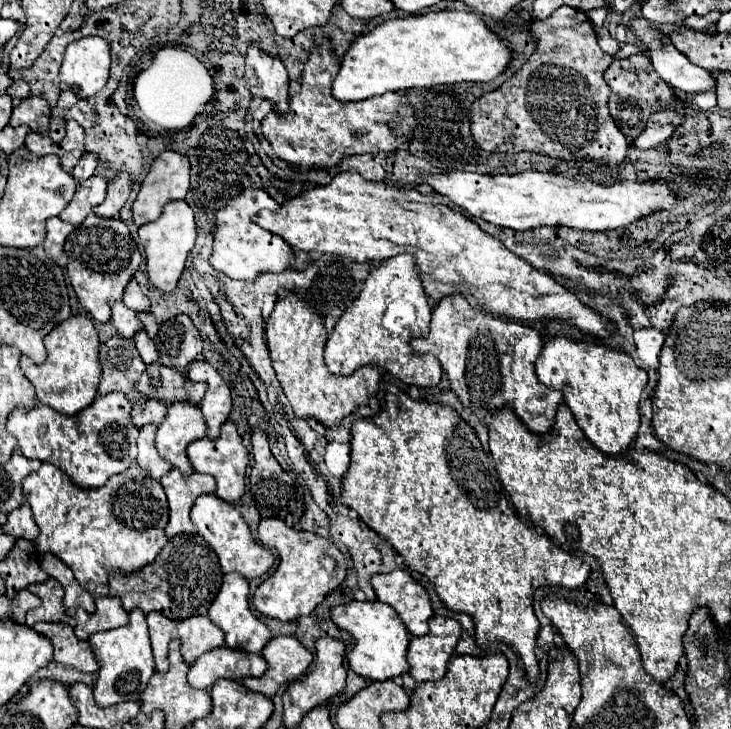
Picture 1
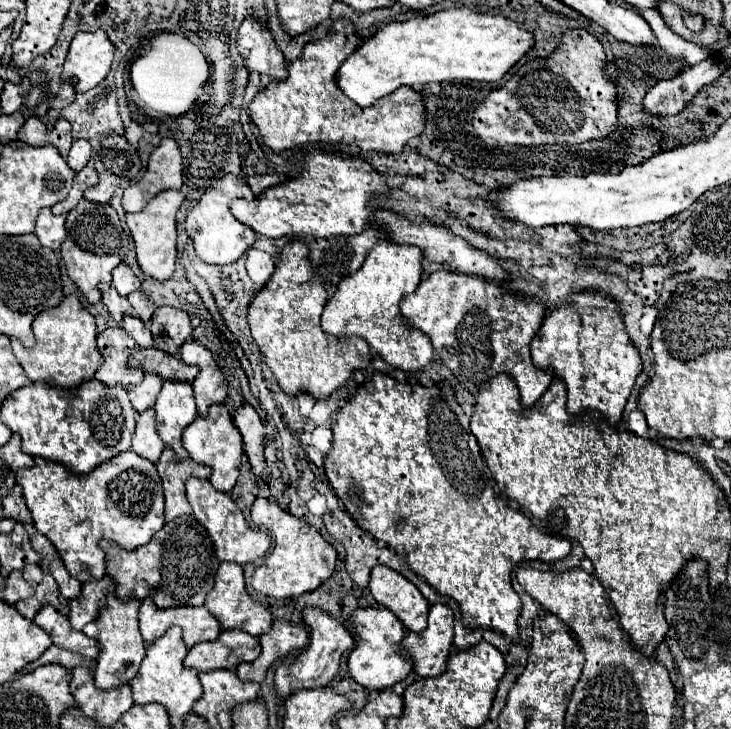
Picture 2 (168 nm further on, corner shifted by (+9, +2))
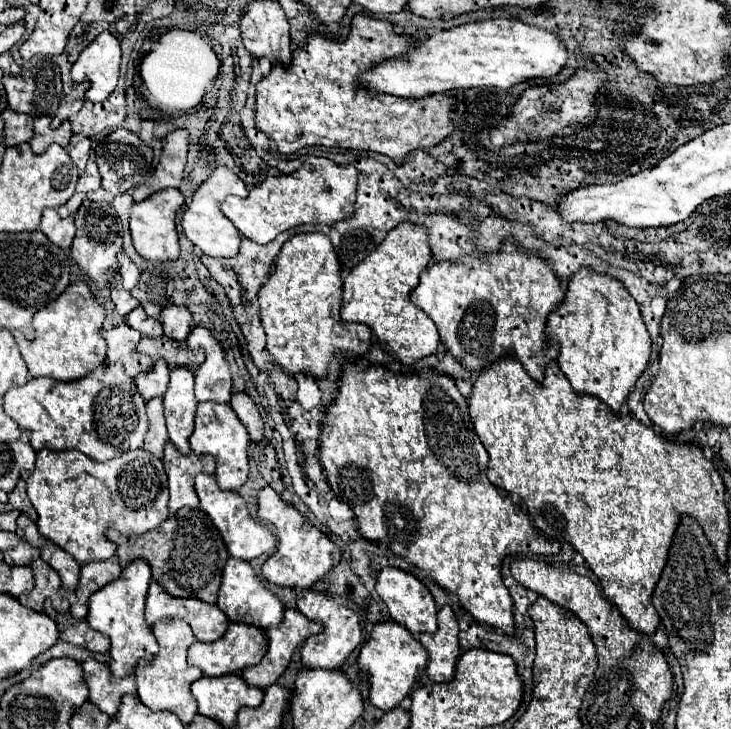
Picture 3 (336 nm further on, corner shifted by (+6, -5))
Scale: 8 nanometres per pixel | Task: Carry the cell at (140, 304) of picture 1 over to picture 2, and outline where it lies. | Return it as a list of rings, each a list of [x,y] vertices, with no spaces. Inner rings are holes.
[[[126,262],[118,264],[118,266],[114,268],[112,276],[114,276],[112,284],[114,284],[114,288],[120,292],[120,296],[128,296],[130,292],[134,292],[134,290],[140,288],[140,280],[136,278],[136,274],[130,270],[130,266],[128,266]]]

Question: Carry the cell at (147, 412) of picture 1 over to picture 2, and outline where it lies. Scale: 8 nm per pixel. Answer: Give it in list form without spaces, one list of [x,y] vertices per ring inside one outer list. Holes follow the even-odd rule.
[[[146,374],[144,380],[136,386],[130,384],[128,396],[130,396],[134,410],[144,412],[146,408],[152,408],[156,402],[156,396],[160,394],[160,388],[162,388],[162,380],[160,376],[154,376],[154,374]]]

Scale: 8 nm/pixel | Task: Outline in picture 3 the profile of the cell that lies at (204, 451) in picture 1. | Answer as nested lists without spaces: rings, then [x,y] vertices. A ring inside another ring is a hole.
[[[199,403],[197,407],[197,417],[195,417],[195,431],[191,435],[191,451],[201,455],[207,453],[215,457],[217,461],[217,483],[225,491],[239,491],[239,487],[245,483],[249,465],[247,465],[247,445],[249,445],[249,435],[243,423],[237,419],[235,411],[225,405],[225,403]]]

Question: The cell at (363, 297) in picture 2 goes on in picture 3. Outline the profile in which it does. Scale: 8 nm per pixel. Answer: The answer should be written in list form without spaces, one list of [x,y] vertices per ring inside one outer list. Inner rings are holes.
[[[399,223],[387,233],[383,243],[347,275],[343,283],[341,319],[347,323],[367,325],[383,351],[403,365],[413,365],[415,361],[433,355],[439,347],[435,323],[409,299],[409,293],[417,287],[419,275],[429,263],[431,249],[427,245],[427,231],[413,223]]]

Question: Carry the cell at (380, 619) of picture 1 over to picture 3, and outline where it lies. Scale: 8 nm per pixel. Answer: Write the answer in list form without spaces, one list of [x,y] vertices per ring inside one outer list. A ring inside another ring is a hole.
[[[383,621],[373,627],[369,641],[359,653],[357,665],[369,683],[369,701],[379,709],[389,711],[409,695],[415,677],[427,667],[427,651],[403,625],[395,621]]]

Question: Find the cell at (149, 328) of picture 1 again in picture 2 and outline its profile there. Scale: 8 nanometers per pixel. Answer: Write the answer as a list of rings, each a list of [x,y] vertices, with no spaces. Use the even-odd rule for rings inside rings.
[[[138,290],[138,292],[130,292],[128,300],[130,300],[130,304],[134,306],[136,316],[138,316],[142,322],[148,322],[150,316],[154,314],[154,310],[156,310],[154,302],[150,300],[150,296],[148,296],[144,290]]]

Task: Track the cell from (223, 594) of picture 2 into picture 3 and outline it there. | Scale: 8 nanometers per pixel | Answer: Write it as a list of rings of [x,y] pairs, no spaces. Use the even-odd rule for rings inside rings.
[[[231,557],[227,559],[227,565],[223,569],[217,607],[229,617],[229,621],[249,623],[249,625],[255,625],[259,629],[273,627],[273,625],[281,623],[281,619],[283,619],[281,601],[269,589],[265,589],[261,579],[253,573],[253,567],[241,559],[231,559]]]

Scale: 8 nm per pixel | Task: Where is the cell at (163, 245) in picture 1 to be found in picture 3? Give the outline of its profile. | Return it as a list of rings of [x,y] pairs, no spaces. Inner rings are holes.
[[[169,189],[169,191],[159,191],[147,197],[141,203],[135,203],[131,207],[129,215],[129,227],[131,227],[131,237],[137,253],[147,259],[147,261],[175,261],[179,259],[179,237],[175,229],[175,215],[185,203],[185,197],[179,193],[179,189]]]

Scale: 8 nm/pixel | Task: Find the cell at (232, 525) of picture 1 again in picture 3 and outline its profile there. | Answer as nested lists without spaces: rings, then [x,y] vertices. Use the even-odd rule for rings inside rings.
[[[201,473],[201,475],[195,477],[195,491],[197,491],[199,501],[201,501],[199,509],[203,513],[207,513],[209,519],[215,523],[215,527],[219,529],[219,533],[221,533],[221,537],[223,537],[223,541],[225,541],[227,551],[229,551],[231,557],[241,559],[241,561],[251,561],[251,559],[261,557],[261,555],[265,555],[265,553],[269,553],[269,551],[275,549],[275,545],[277,545],[275,535],[269,529],[261,527],[259,523],[255,523],[249,517],[247,507],[245,507],[243,499],[239,497],[239,493],[219,489],[215,477],[213,475],[205,475],[205,473]]]

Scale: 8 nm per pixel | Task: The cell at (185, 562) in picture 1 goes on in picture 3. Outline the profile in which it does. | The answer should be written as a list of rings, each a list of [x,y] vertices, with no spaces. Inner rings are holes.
[[[181,509],[175,517],[161,523],[157,531],[143,537],[125,537],[117,531],[107,531],[107,539],[117,543],[117,557],[121,569],[125,569],[133,559],[143,559],[151,567],[153,579],[163,587],[165,593],[171,597],[181,599],[201,599],[205,603],[217,601],[217,591],[221,583],[221,571],[225,567],[225,561],[229,559],[229,553],[225,549],[225,543],[215,529],[215,525],[209,521],[209,517],[199,509]]]

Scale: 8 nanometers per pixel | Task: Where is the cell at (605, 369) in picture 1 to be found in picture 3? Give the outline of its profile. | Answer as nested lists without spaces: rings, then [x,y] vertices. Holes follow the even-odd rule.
[[[581,269],[581,273],[575,273],[571,277],[565,299],[559,303],[557,311],[553,311],[547,319],[545,337],[549,337],[545,343],[547,347],[559,349],[557,365],[571,381],[573,391],[599,397],[603,403],[607,403],[611,407],[613,413],[617,413],[619,407],[633,393],[635,383],[641,377],[643,369],[647,367],[647,361],[651,355],[651,337],[645,329],[645,323],[641,319],[635,299],[629,295],[629,291],[617,279],[613,279],[609,275],[591,273],[587,269]]]

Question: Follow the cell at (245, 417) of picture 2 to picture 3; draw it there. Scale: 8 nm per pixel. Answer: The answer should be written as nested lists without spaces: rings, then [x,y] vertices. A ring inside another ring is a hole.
[[[245,393],[233,395],[233,399],[231,399],[229,405],[237,413],[239,421],[247,427],[247,433],[249,433],[251,441],[259,443],[263,439],[263,421],[261,421],[257,405],[251,401],[251,397],[245,395]]]

